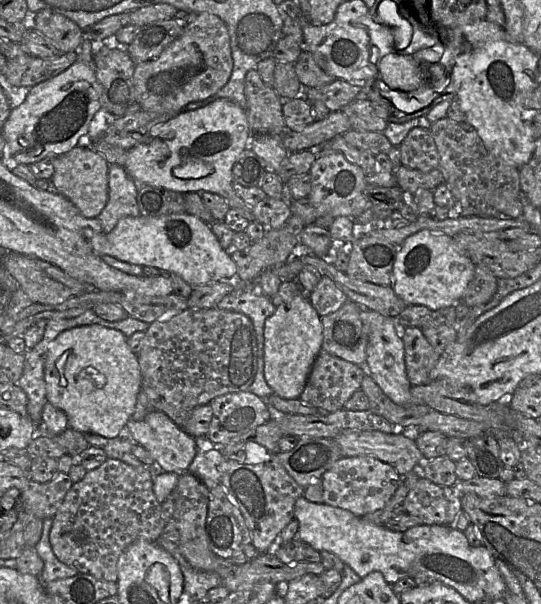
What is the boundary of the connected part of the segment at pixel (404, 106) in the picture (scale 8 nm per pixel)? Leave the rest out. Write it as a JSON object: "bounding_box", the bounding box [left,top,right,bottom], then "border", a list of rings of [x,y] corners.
{"bounding_box":[381,86,440,113],"border":[[[423,86],[420,89],[411,92],[403,92],[388,87],[382,89],[381,94],[389,104],[393,105],[397,112],[414,113],[430,106],[435,99],[440,98],[438,93],[432,89]]]}

